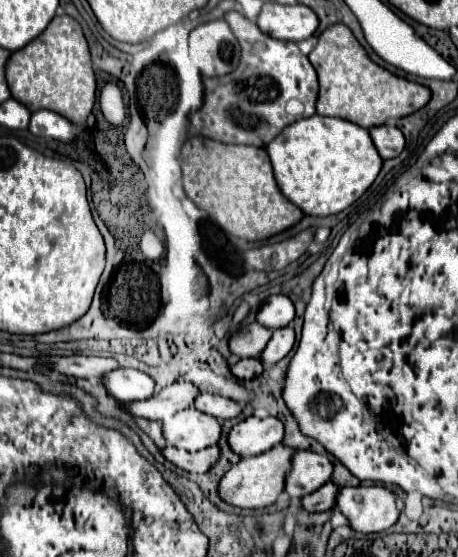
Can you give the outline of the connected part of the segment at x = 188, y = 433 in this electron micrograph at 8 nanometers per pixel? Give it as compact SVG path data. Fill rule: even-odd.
M190 407L164 423L162 433L166 443L178 449L204 449L218 443L220 423L212 415Z

